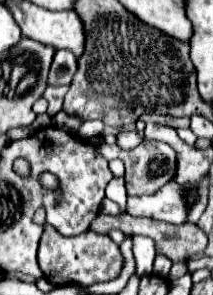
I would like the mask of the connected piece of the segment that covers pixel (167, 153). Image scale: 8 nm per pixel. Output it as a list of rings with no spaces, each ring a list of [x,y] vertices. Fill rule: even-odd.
[[[144,139],[138,147],[134,147],[130,151],[124,151],[118,145],[100,145],[100,147],[96,145],[96,149],[100,149],[100,153],[106,159],[120,159],[126,165],[126,191],[128,191],[128,195],[156,193],[162,185],[172,181],[172,177],[176,173],[176,151],[162,141]]]

